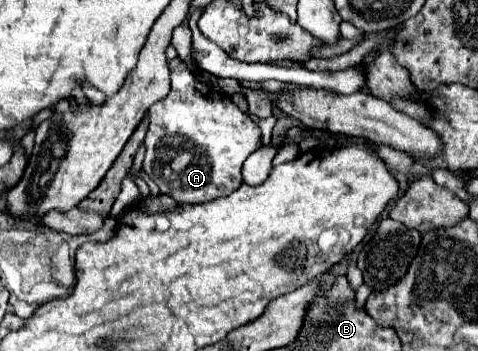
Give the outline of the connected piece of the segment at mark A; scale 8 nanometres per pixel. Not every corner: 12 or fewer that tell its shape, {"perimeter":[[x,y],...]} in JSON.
{"perimeter":[[179,57],[149,107],[143,169],[207,203],[243,183],[261,129]]}

